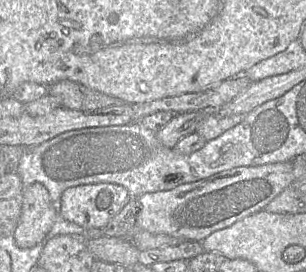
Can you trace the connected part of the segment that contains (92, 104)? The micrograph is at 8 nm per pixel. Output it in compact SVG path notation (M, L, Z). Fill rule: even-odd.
M62 80L50 85L47 93L55 97L62 107L80 111L93 111L121 102L113 96L71 80Z

